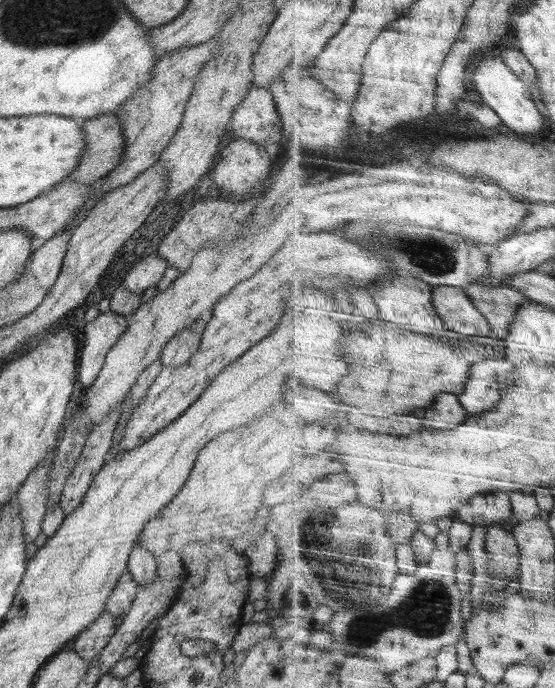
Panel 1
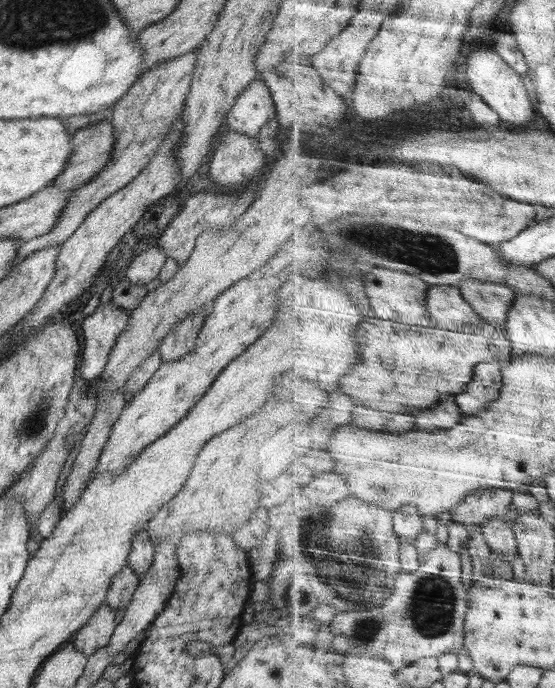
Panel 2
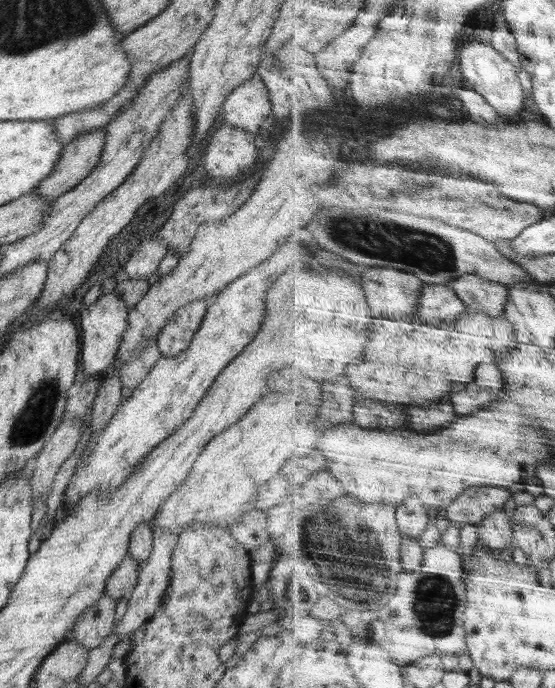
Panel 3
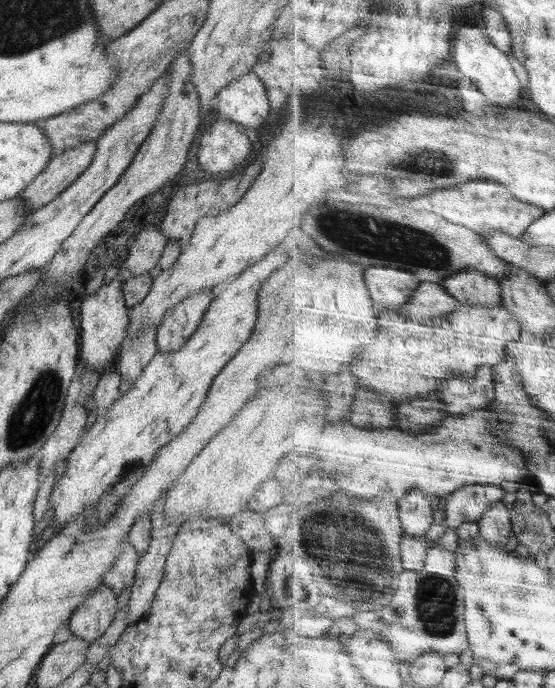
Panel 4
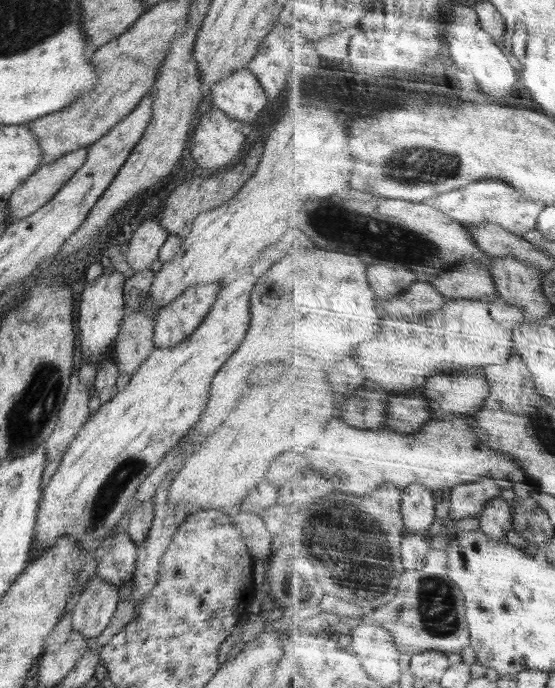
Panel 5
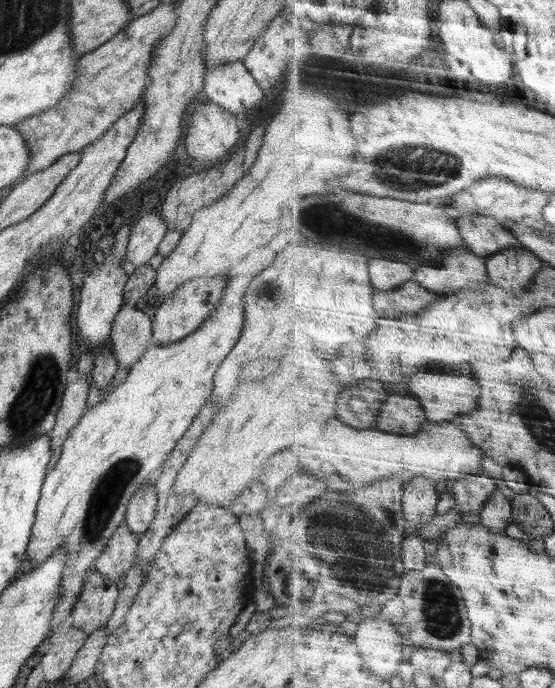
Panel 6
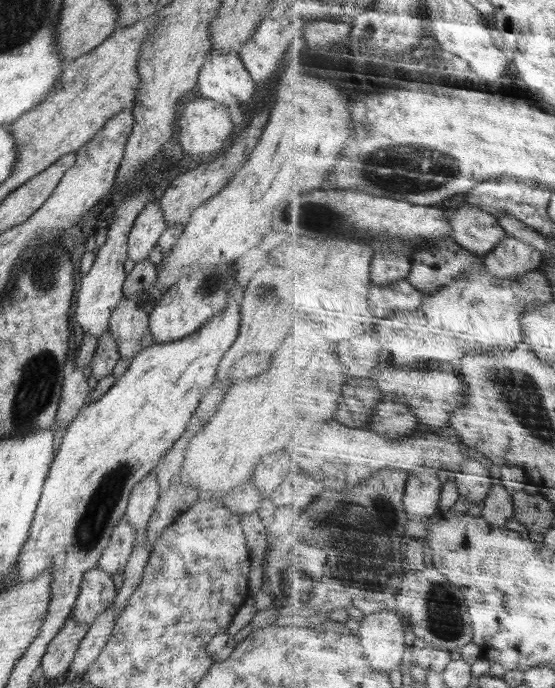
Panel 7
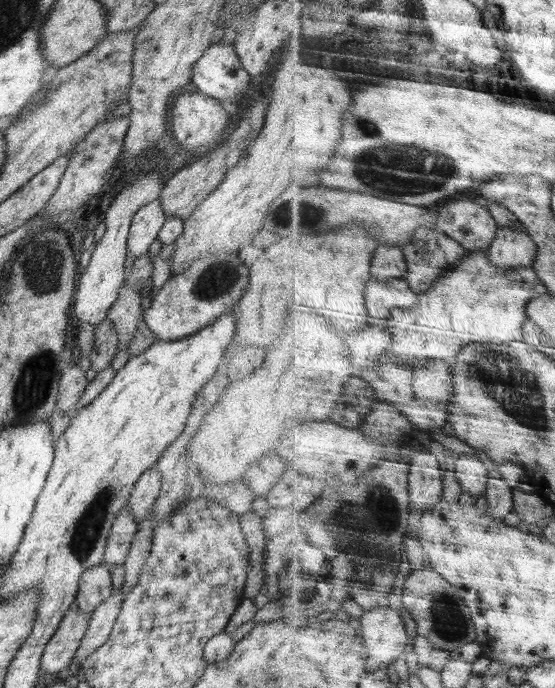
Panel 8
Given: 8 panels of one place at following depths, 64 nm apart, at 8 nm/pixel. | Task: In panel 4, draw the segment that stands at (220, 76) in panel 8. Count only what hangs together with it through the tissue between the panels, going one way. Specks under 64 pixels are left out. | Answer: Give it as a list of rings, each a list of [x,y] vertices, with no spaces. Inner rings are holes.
[[[254,72],[230,82],[224,90],[220,90],[216,101],[220,114],[246,129],[258,129],[268,122],[268,116],[274,116],[264,83]]]

